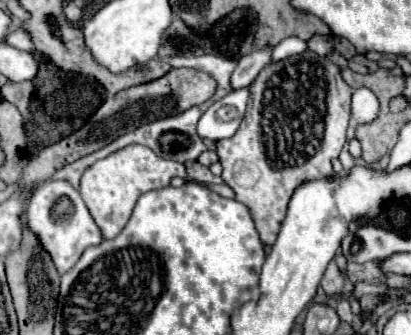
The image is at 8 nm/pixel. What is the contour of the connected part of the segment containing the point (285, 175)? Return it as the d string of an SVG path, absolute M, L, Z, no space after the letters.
M312 51L298 57L288 57L266 65L250 85L250 103L246 117L232 139L218 141L216 153L224 167L222 179L234 191L234 199L250 209L254 227L260 235L262 245L272 245L286 217L286 207L292 193L306 181L332 179L332 159L338 159L342 145L346 143L346 129L350 119L350 97L352 89L340 77L340 69Z

